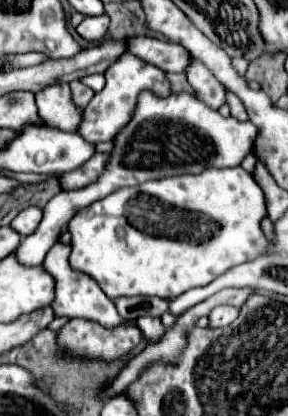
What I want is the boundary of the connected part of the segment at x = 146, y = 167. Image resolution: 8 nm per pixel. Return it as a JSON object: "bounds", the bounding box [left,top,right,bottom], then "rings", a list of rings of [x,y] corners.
{"bounds":[17,92,257,264],"rings":[[[145,92],[141,94],[139,102],[137,102],[137,110],[133,110],[133,118],[129,120],[129,126],[121,128],[121,134],[117,134],[117,138],[113,138],[113,150],[109,152],[109,162],[105,164],[105,170],[101,172],[101,176],[93,182],[87,184],[79,190],[67,190],[57,194],[57,198],[49,200],[47,206],[43,208],[43,220],[41,226],[25,236],[21,240],[21,246],[17,250],[17,258],[23,264],[41,264],[45,260],[45,254],[49,252],[49,248],[59,240],[63,226],[69,224],[69,220],[83,208],[91,206],[93,202],[105,198],[107,194],[111,194],[113,190],[121,188],[121,186],[139,186],[147,180],[161,180],[161,178],[171,178],[171,176],[183,176],[183,174],[201,174],[207,168],[233,168],[239,166],[243,162],[243,158],[253,150],[253,142],[257,138],[257,128],[245,120],[237,120],[233,116],[221,116],[217,110],[209,108],[205,102],[201,102],[195,94],[191,92],[171,92],[165,98],[157,98],[157,94]]]}

